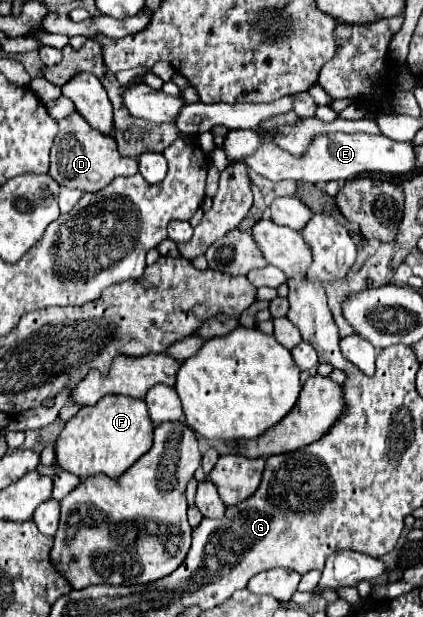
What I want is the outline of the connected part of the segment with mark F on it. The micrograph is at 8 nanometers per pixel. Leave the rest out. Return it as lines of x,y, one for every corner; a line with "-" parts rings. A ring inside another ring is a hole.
101,398
97,406
83,406
61,430
55,442
55,460
61,470
79,478
105,474
119,478
131,468
153,444
153,422
145,410
143,400
135,398

